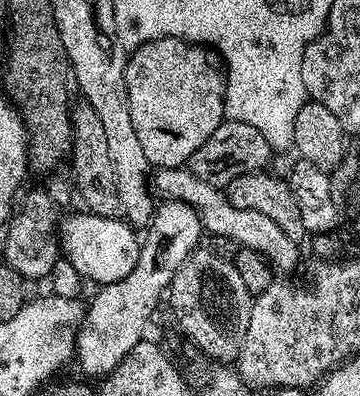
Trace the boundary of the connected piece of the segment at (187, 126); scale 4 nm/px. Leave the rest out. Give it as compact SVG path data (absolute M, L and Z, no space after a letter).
M157 38L146 42L127 57L126 83L132 124L151 167L176 170L189 163L193 153L226 118L226 67L218 51L209 46L186 42L183 38Z

